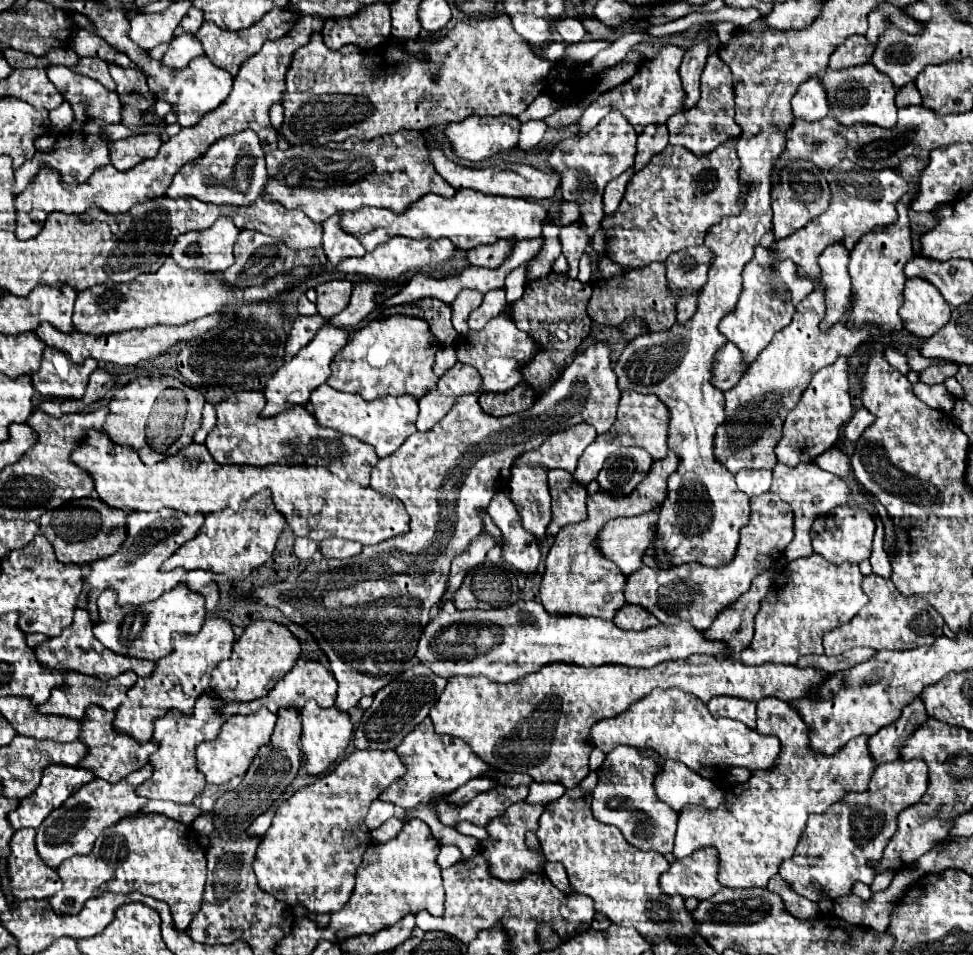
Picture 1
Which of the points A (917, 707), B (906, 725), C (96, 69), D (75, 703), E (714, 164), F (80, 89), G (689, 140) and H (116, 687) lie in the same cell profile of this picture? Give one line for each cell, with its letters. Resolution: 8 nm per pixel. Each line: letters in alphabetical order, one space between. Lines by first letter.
A B
C
D H
E
F
G

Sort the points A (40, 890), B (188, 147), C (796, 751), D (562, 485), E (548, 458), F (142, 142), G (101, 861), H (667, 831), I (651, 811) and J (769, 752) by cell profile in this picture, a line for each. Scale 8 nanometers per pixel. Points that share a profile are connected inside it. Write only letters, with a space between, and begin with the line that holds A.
A
B
C
D
E
F
G
H I
J

